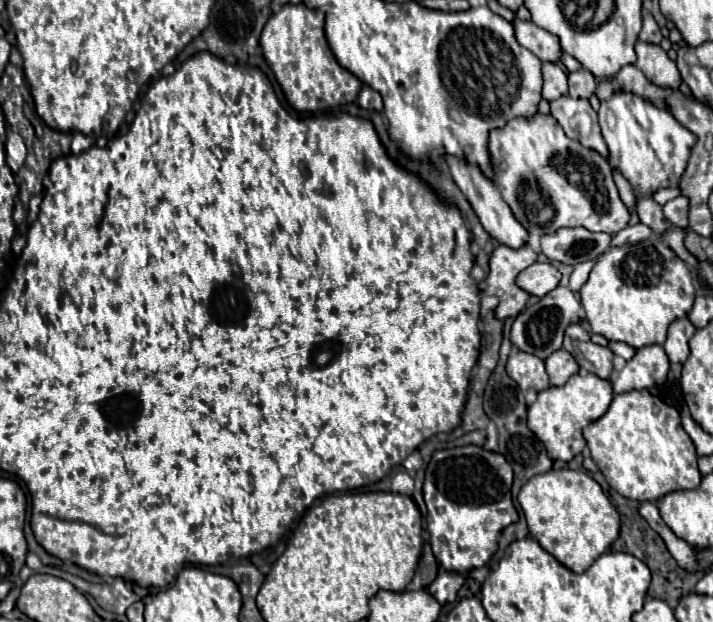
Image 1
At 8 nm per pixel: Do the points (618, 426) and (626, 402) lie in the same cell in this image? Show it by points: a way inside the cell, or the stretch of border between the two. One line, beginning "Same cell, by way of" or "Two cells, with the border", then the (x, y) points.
Same cell, by way of (619, 422)

